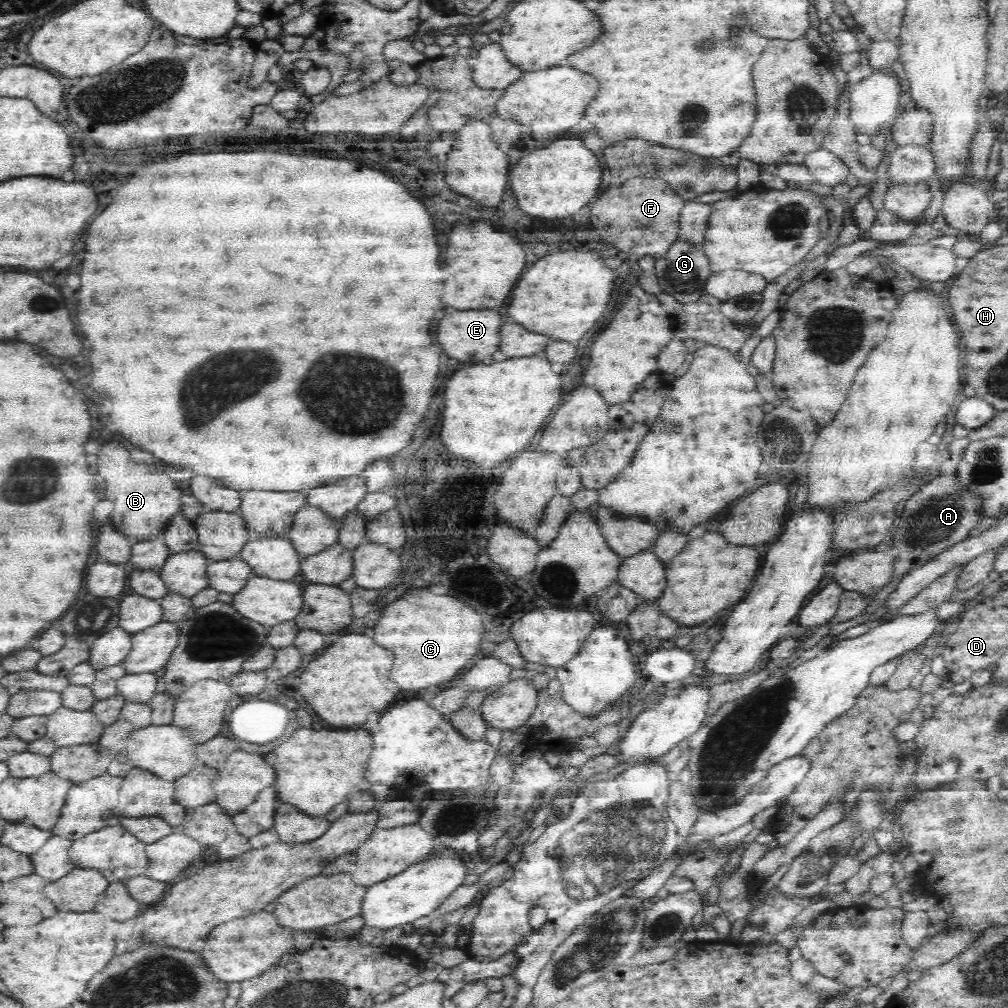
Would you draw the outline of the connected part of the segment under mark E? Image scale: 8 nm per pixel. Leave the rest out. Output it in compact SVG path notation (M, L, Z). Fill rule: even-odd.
M484 308L484 310L450 310L446 316L436 324L436 342L444 348L448 356L454 356L462 362L478 364L480 360L492 356L498 350L498 330L500 330L500 314L496 310Z

